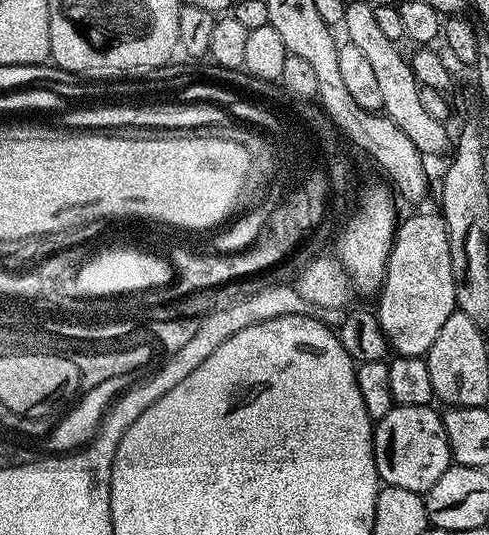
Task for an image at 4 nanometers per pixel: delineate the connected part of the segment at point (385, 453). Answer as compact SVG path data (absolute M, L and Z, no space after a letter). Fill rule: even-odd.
M399 404L383 419L374 424L374 461L379 481L383 485L401 486L404 490L412 490L425 494L432 486L436 486L436 478L444 474L452 463L450 447L446 431L442 425L442 417L430 406L404 406Z

